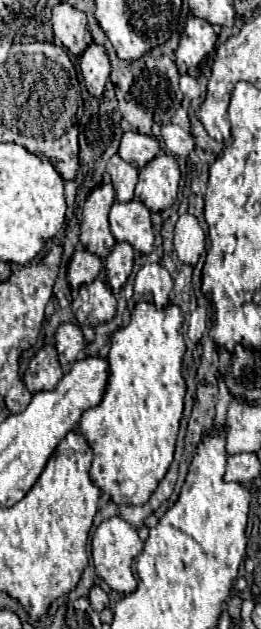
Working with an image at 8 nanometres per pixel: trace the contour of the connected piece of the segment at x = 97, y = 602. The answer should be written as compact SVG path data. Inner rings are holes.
M96 583L92 589L90 589L90 595L88 595L88 601L92 605L94 611L102 611L106 605L108 605L108 595L102 591L102 587Z

